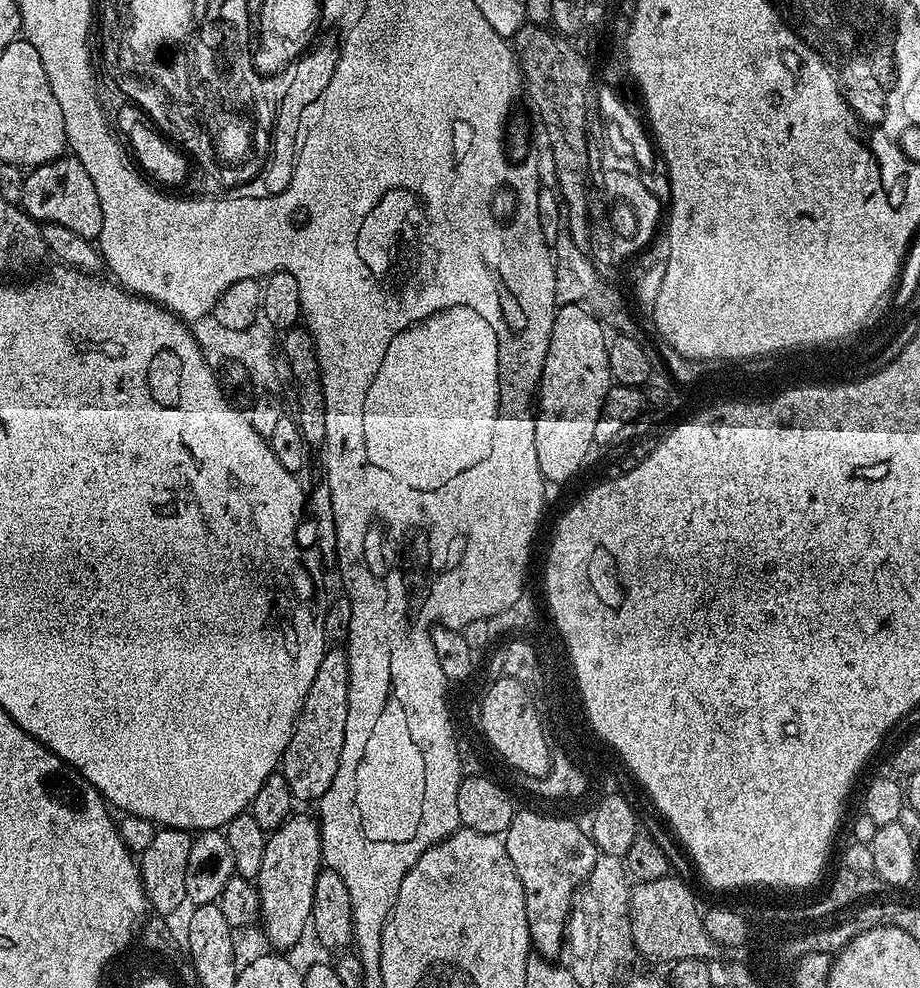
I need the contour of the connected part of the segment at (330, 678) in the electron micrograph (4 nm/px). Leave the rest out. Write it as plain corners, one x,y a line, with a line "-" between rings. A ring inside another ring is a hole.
343,647
330,648
318,666
318,674
314,674
314,682
310,682
310,690
302,702
300,717
296,719
282,761
282,774
290,786
293,801
320,801
326,790
330,790
334,774
338,774
338,758
342,758
342,742
346,738
348,687
352,681
348,657

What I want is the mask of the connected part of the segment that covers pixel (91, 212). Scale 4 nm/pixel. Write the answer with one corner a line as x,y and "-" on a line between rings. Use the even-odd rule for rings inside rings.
65,154
59,160
35,165
24,177
20,204
33,220
57,223
91,242
99,237
102,230
102,202
98,202
96,180
86,174
86,166
82,166
76,154

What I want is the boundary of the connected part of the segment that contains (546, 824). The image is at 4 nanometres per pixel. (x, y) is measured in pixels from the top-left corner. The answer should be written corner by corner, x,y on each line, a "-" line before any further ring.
517,812
510,822
507,832
502,839
506,846
506,854
510,854
510,862
514,862
514,870
522,882
522,890
526,898
526,922
530,930
533,949
545,958
556,958
566,948
566,929
568,915
585,880
588,879
590,870
594,866
598,855
595,844
589,844
580,832
571,824
555,820
543,820
538,816
521,815

